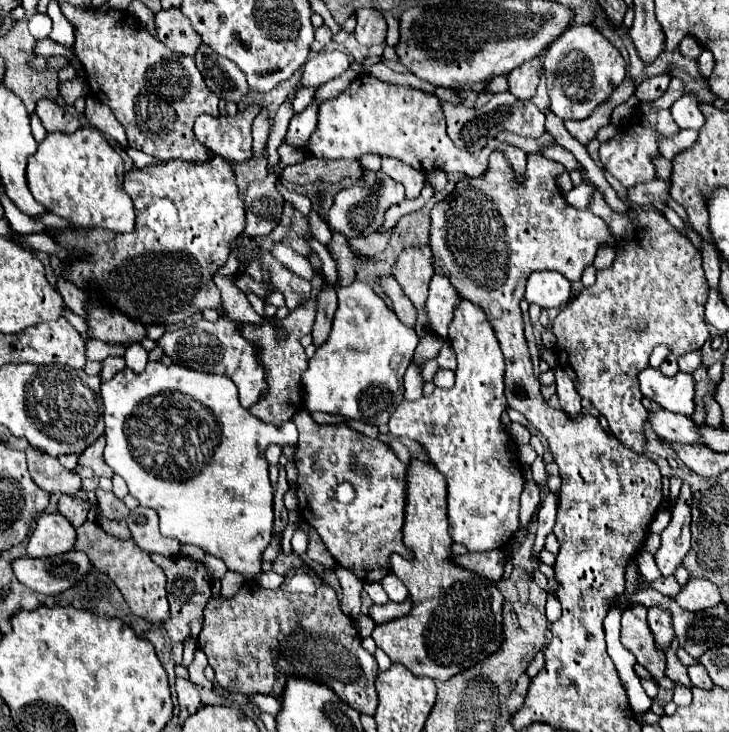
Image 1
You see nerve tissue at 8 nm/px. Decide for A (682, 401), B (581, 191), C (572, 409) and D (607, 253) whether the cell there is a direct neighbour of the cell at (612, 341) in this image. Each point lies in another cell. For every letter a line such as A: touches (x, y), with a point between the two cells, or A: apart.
A: touches (639, 382)
B: touches (590, 200)
C: touches (571, 381)
D: touches (613, 261)

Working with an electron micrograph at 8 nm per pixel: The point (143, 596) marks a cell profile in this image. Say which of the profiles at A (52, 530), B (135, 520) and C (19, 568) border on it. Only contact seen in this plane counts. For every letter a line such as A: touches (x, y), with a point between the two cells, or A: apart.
A: touches (76, 537)
B: touches (139, 546)
C: touches (85, 554)

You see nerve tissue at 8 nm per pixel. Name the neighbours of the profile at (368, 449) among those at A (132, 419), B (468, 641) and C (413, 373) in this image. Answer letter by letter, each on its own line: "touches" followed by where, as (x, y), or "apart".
A: touches (296, 430)
B: touches (402, 529)
C: apart

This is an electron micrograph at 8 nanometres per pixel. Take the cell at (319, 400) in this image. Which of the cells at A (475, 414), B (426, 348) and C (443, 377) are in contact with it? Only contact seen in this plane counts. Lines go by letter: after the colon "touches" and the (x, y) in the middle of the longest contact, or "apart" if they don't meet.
A: touches (394, 409)
B: touches (415, 348)
C: apart

